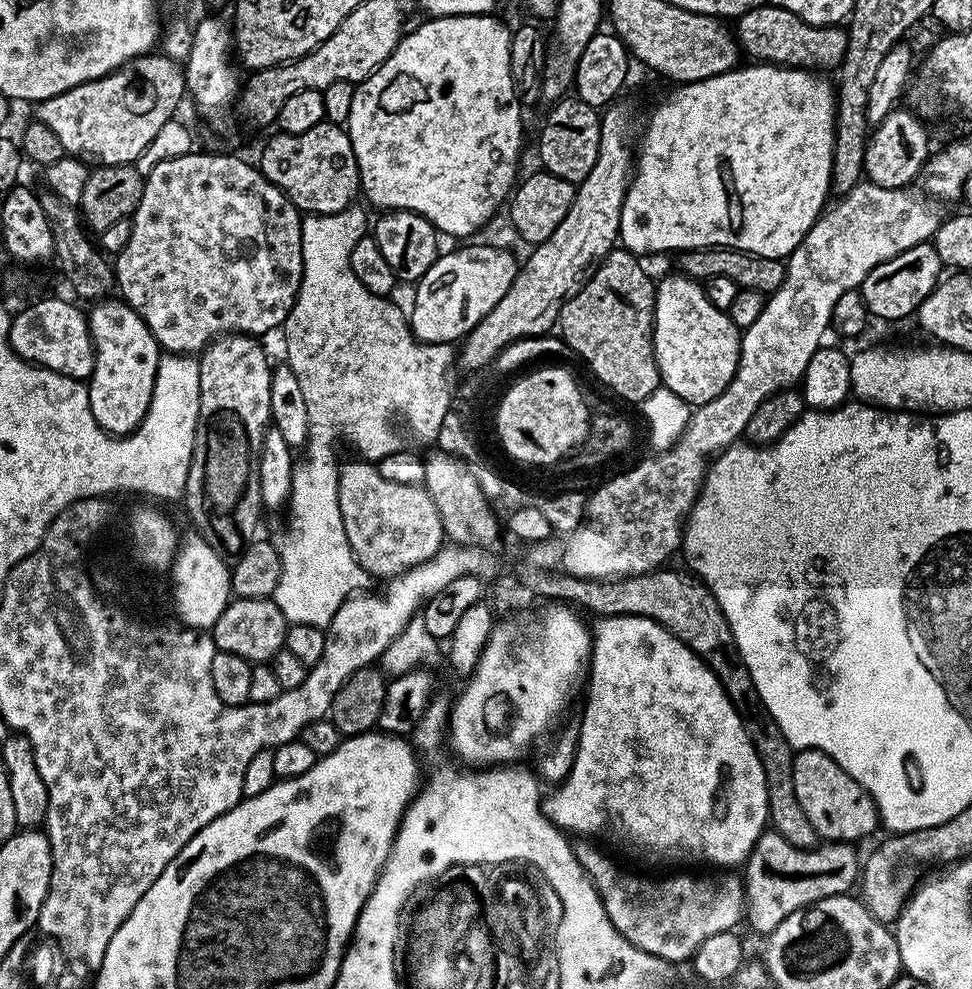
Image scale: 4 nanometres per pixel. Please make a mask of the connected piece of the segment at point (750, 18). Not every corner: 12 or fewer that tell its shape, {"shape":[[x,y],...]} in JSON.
{"shape":[[762,2],[734,35],[745,57],[817,74],[848,34]]}

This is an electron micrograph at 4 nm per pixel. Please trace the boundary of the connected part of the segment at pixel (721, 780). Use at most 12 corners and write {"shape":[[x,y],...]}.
{"shape":[[645,616],[591,629],[565,833],[743,865],[762,762]]}

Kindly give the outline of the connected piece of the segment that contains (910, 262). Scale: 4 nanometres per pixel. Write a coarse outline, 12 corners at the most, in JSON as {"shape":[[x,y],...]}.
{"shape":[[929,242],[874,266],[858,291],[871,315],[915,313],[941,279]]}

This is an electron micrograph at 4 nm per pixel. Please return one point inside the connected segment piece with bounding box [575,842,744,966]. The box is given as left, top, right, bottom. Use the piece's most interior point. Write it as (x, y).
(669, 918)

